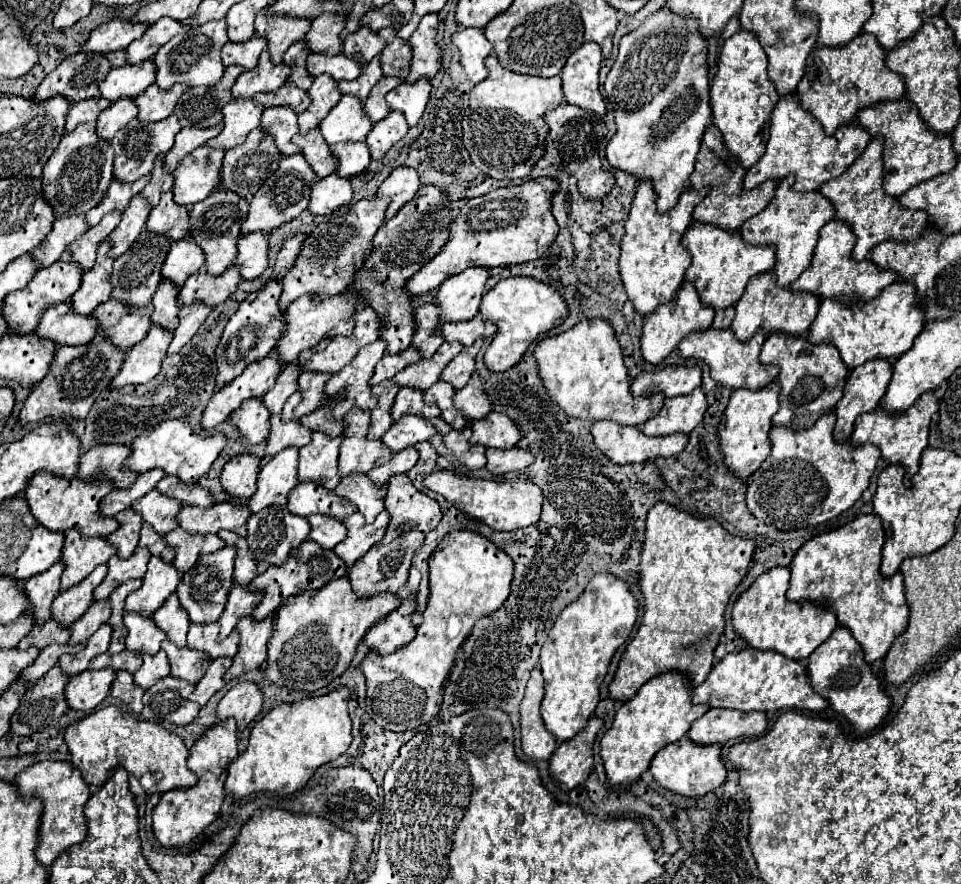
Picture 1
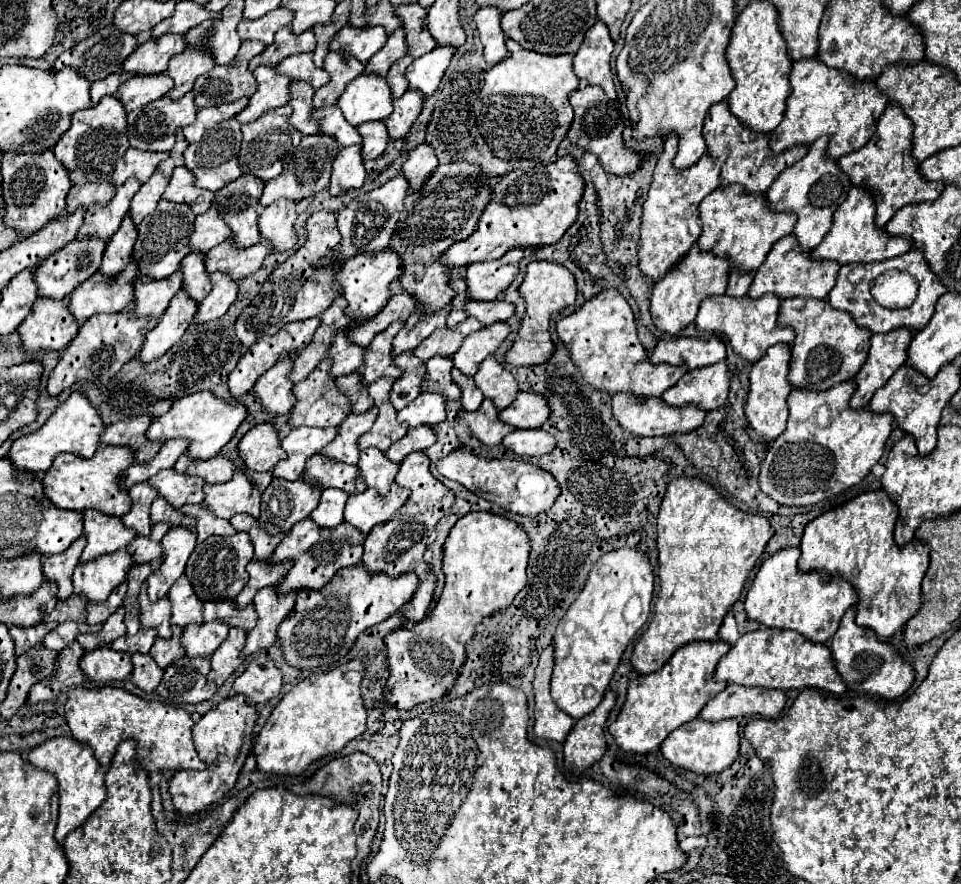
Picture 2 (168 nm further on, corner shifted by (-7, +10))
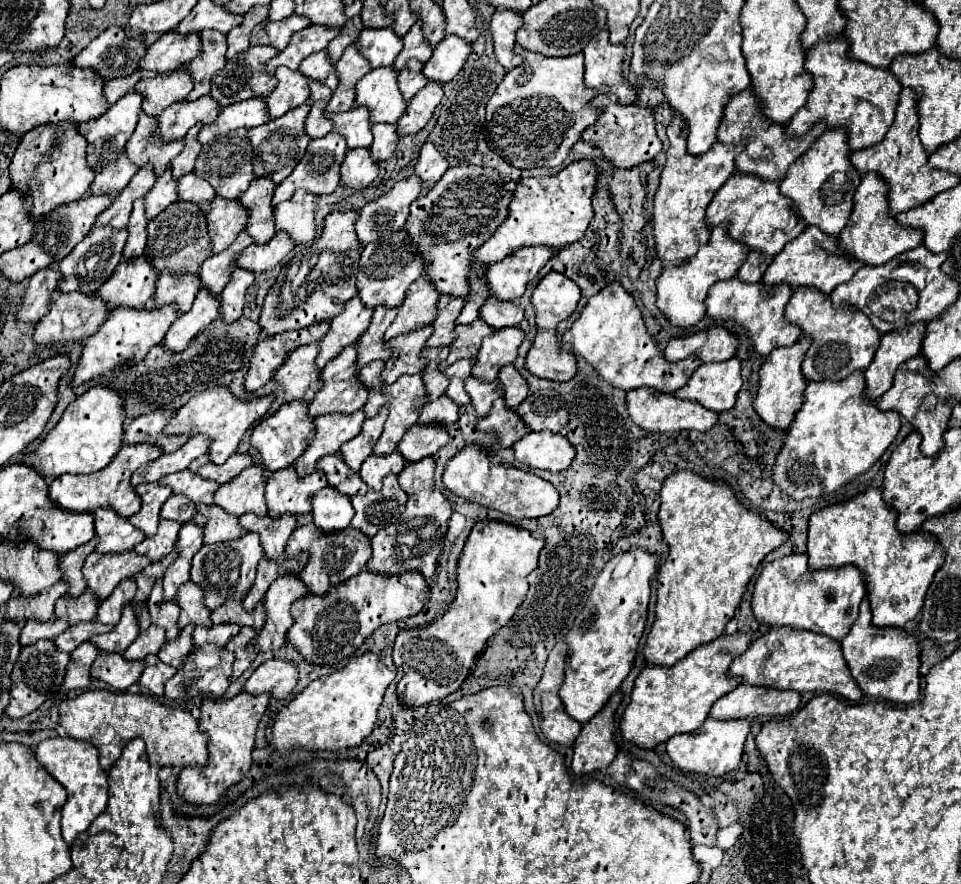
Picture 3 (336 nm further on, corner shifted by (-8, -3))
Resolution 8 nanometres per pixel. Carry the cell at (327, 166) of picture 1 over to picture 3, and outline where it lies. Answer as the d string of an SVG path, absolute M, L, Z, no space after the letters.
M356 108L348 110L342 114L326 114L334 122L334 130L342 134L348 142L348 148L368 148L372 142L372 132L370 132L370 114L366 108Z

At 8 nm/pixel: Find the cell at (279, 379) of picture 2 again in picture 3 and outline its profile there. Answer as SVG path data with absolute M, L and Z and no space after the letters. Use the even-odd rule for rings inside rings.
M318 344L298 346L286 362L274 372L272 380L282 386L284 402L290 404L294 400L302 400L310 404L320 386L320 374L316 372L314 360L318 356ZM314 382L314 386L312 386Z

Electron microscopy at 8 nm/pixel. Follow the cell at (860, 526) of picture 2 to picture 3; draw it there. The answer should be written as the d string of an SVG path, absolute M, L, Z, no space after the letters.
M868 490L844 504L834 504L814 512L808 526L808 566L812 570L852 564L866 578L872 624L876 628L904 628L924 602L924 594L942 566L942 546L928 534L914 532L900 536L896 530L896 510L888 508L880 490Z

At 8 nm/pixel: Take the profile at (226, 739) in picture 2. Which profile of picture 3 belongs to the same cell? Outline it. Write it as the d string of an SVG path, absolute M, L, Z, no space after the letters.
M240 692L232 700L204 700L202 716L200 716L200 730L208 734L208 766L204 770L198 768L184 768L178 776L178 796L184 802L194 804L218 804L220 798L226 796L228 788L240 782L250 766L250 754L254 750L254 736L260 718L266 712L270 694L250 696Z

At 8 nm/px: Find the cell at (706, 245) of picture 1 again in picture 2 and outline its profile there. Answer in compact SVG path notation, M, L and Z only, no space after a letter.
M719 185L699 205L703 231L697 239L699 249L727 257L733 267L743 271L755 271L767 257L777 239L789 235L797 217L785 211L769 209L765 193L749 193L741 185Z

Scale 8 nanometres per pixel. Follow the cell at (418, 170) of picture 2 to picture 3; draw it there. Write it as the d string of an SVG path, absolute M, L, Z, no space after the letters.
M426 142L420 150L420 158L414 168L414 174L422 180L424 194L432 190L432 186L444 176L446 170L448 170L448 162L440 156L440 152L434 148L432 142Z

